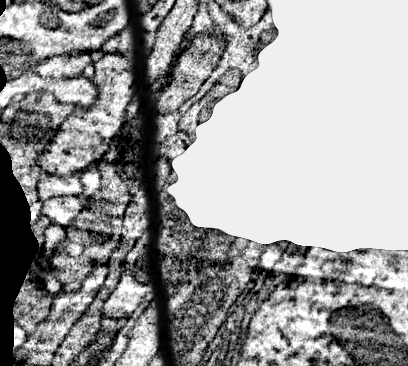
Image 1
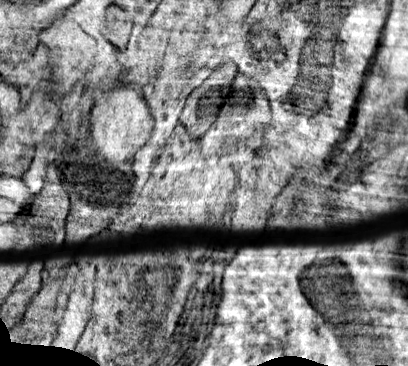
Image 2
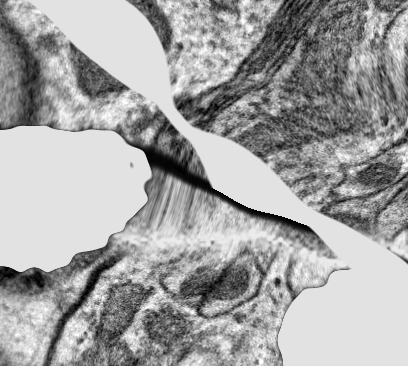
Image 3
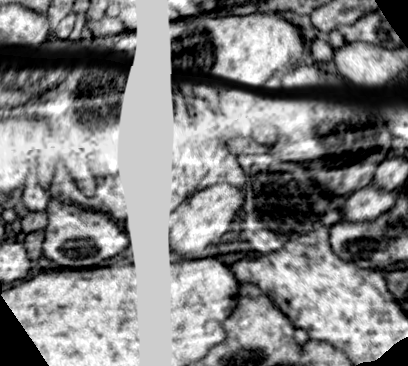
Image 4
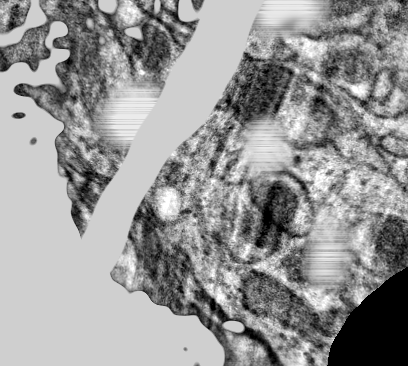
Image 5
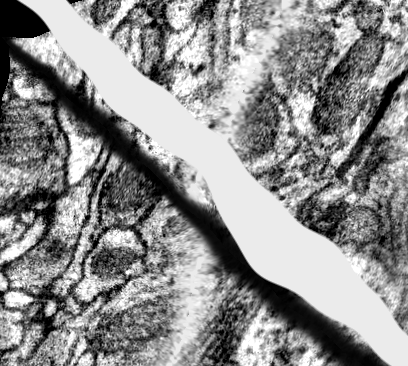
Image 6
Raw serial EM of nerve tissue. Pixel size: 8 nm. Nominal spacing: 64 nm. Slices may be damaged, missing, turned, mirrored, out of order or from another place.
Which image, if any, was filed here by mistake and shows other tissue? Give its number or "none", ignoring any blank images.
4

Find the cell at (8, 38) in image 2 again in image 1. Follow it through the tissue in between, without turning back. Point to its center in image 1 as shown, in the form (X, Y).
(61, 67)

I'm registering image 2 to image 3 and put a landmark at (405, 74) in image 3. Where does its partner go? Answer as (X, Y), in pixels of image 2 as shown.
(69, 303)

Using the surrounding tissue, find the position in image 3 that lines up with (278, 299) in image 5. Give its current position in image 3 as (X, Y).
(126, 306)

